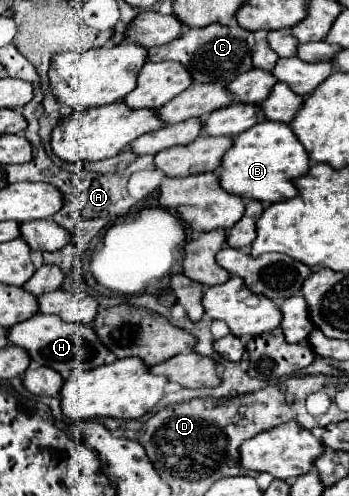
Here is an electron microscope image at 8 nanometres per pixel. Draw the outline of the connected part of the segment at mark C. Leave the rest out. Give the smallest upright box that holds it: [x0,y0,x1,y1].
[147,22,255,84]

